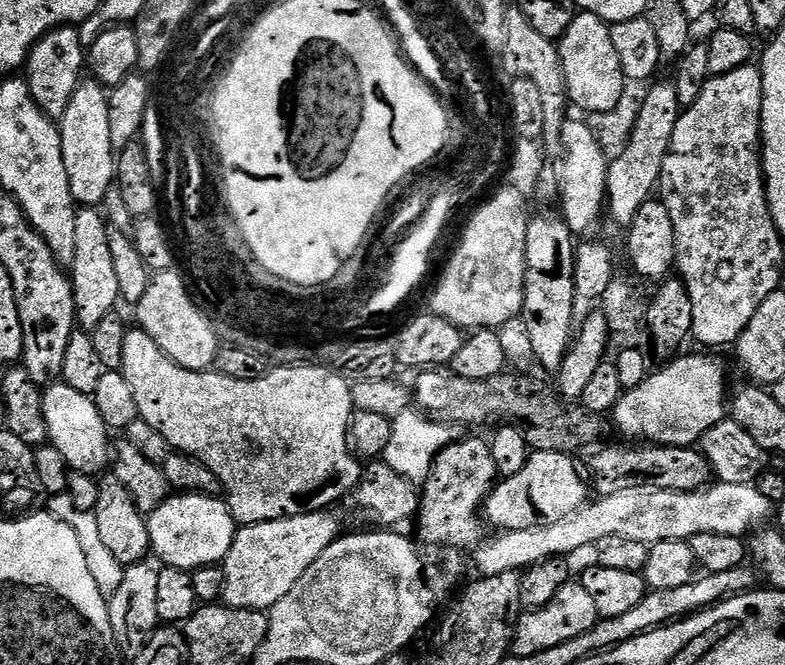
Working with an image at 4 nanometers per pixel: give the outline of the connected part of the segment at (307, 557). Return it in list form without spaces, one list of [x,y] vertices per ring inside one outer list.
[[[335,511],[307,512],[301,516],[287,516],[281,520],[267,520],[261,524],[249,524],[241,527],[236,534],[236,540],[230,546],[228,556],[222,561],[224,569],[224,594],[223,603],[229,608],[258,608],[270,610],[314,566],[314,562],[324,553],[335,540],[342,535],[340,520],[335,516]]]

